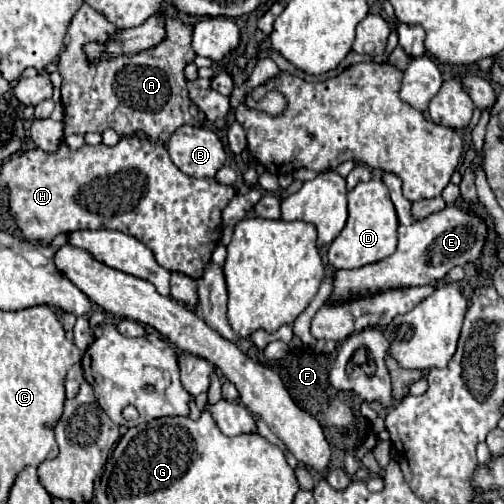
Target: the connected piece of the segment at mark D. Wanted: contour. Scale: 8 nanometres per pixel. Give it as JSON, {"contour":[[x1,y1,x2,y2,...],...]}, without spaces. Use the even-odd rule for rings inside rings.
{"contour":[[382,180,362,182,348,192,348,220,342,232,332,240,328,248,328,264,332,268,360,268,372,262,380,262,396,250,398,216,390,200,388,188]]}

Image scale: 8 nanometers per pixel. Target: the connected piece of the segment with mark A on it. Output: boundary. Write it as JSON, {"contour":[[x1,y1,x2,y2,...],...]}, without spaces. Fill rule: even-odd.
{"contour":[[82,4,76,16,72,18,72,24,64,36,64,52,58,60,58,72,62,76,62,104,64,104,64,132,66,134,86,134,86,132,98,132,102,134,106,128,116,130,120,136,132,136,136,132,144,132,150,140,166,144,168,138,174,134,176,128,182,124,202,126,206,122,206,116,196,108,196,104,188,98,186,92,186,78,184,78,184,66,194,60,194,50,190,46,192,42,192,28,182,24,176,18,168,18,166,22,166,40,158,44,156,48,150,48,146,52,140,52,136,56,118,56,112,60,100,60,98,64,90,64,84,56,84,44,100,38,108,38,108,34,114,34,116,26,112,26,102,14,92,10,88,4]]}

